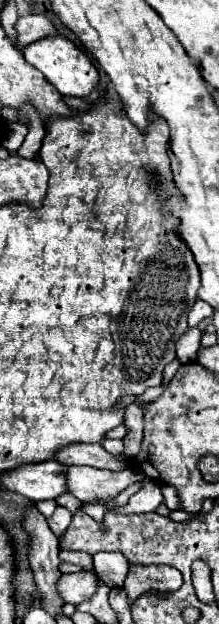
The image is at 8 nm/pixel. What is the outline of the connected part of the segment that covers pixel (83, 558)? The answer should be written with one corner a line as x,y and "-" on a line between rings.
61,550
59,558
62,562
68,562
80,566
84,571
93,571
91,566
91,555
81,551

